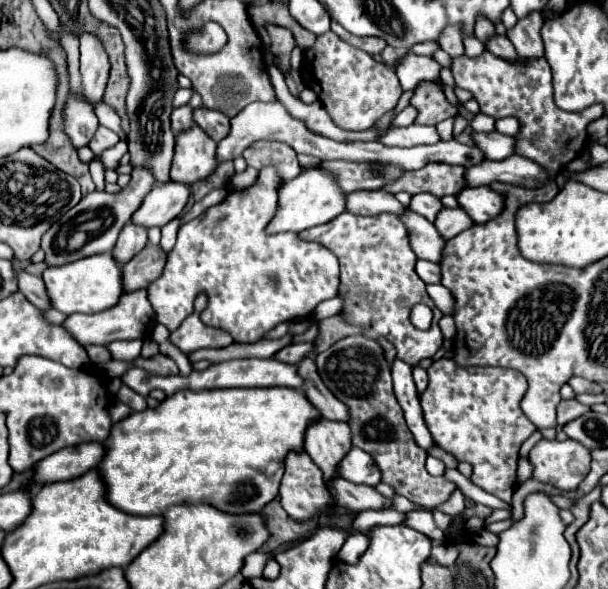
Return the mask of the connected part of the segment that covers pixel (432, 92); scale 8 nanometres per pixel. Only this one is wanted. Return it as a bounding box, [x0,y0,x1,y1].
[410,82,458,126]

